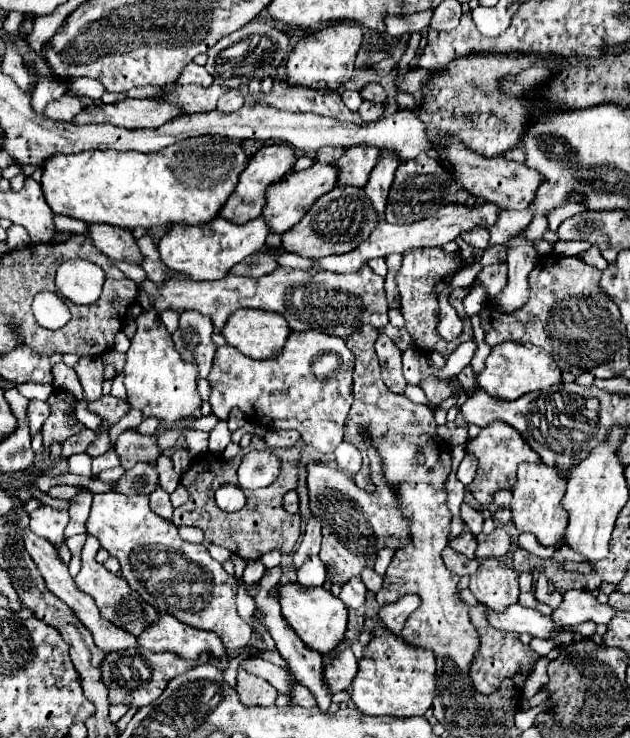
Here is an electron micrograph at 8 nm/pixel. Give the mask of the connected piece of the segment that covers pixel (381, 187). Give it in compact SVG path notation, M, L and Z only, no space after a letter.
M382 151L380 163L374 167L370 181L364 187L368 199L372 201L374 211L378 211L380 217L384 215L384 209L388 203L388 191L390 191L390 185L394 181L396 167L398 167L398 155L392 151Z

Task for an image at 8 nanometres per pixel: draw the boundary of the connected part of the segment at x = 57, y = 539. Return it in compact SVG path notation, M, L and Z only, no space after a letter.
M40 507L30 513L30 531L48 539L54 547L64 543L64 527L68 521L68 513L56 511L52 507Z

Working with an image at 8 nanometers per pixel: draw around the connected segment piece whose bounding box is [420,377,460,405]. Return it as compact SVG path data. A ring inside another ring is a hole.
M428 377L428 379L424 379L424 381L420 383L420 387L422 387L422 391L426 393L428 403L430 403L430 405L438 405L440 401L444 401L444 399L450 397L450 393L452 393L454 387L460 389L460 383L456 381L456 383L450 387L450 383L446 383L446 381L440 381L440 379Z

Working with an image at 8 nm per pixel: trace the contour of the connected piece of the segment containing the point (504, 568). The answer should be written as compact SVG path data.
M484 559L470 577L470 591L478 603L502 611L518 601L518 575L502 559Z

